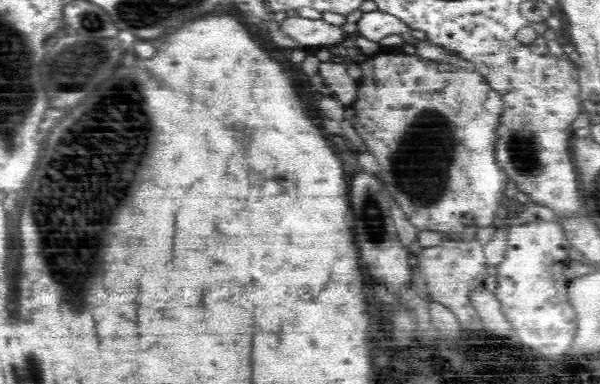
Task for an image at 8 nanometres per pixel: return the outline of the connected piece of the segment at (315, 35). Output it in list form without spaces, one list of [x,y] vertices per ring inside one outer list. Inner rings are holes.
[[[281,17],[280,25],[282,30],[292,35],[292,38],[297,40],[300,45],[312,47],[312,50],[322,46],[338,45],[354,36],[341,25],[332,25],[323,18]],[[282,19],[286,19],[286,21],[282,21]]]

